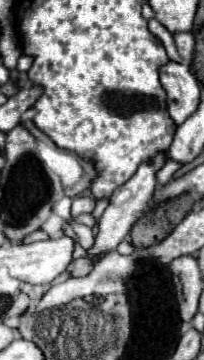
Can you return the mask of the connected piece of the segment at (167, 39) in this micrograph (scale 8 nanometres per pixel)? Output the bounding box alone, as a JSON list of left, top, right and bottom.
[148,19,180,61]

